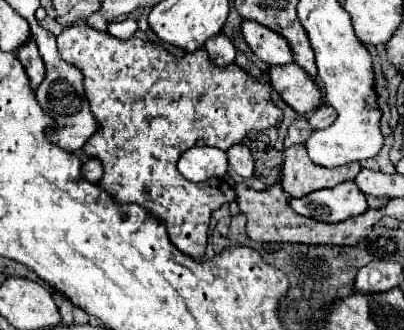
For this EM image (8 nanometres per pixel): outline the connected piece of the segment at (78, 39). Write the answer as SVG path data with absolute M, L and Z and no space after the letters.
M85 23L67 27L57 37L57 49L63 61L83 73L85 95L89 99L91 113L99 125L99 129L83 145L83 153L87 157L99 159L103 165L103 177L97 185L119 205L135 203L147 209L153 217L165 223L171 243L181 253L189 255L195 261L201 261L207 247L211 213L223 203L235 201L235 191L225 180L218 187L212 187L206 182L187 181L177 171L177 159L201 139L205 145L229 149L231 145L241 143L251 131L279 127L283 111L271 101L273 89L269 85L269 77L253 77L235 63L217 67L209 59L209 53L205 49L197 49L193 53L183 53L177 57L165 51L159 43L143 41L137 37L131 37L129 41L117 41L115 37L109 37L109 33L95 31Z

